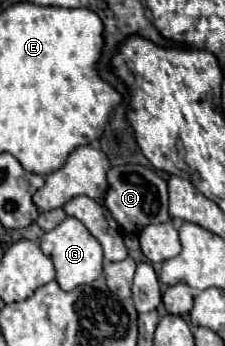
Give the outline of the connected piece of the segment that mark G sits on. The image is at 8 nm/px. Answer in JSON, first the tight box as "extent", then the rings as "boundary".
{"extent":[39,216,103,290],"boundary":[[[67,216],[55,230],[45,232],[39,242],[43,254],[47,254],[55,266],[57,282],[63,290],[73,290],[81,284],[89,284],[97,280],[103,272],[103,248],[99,246],[97,238],[91,238],[91,232],[77,220]]]}

